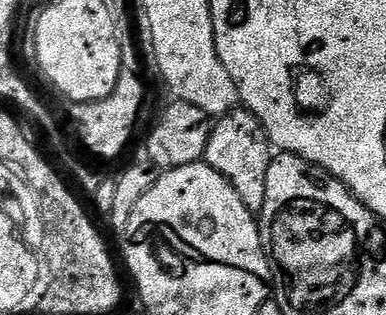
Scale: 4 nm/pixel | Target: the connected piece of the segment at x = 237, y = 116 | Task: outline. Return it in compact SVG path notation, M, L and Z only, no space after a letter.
M235 108L213 123L205 163L223 174L234 185L234 190L244 200L251 212L261 211L272 157L272 143L266 129L255 114L245 108Z

